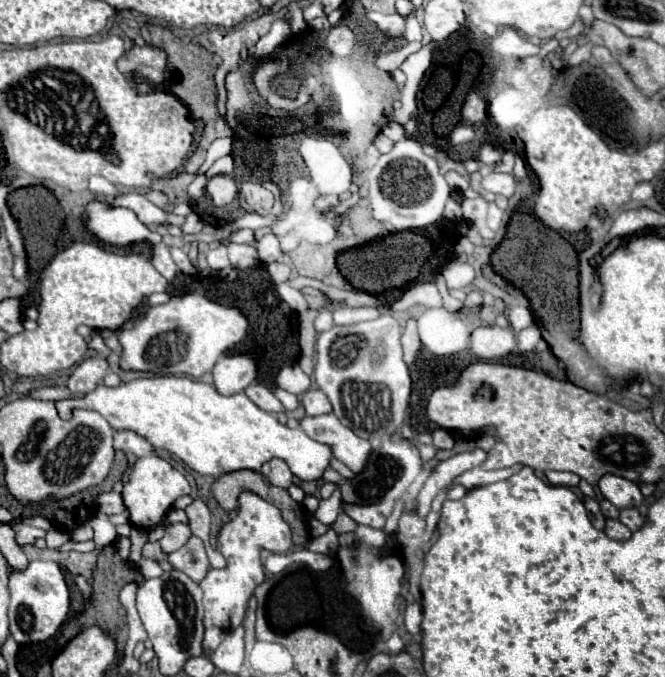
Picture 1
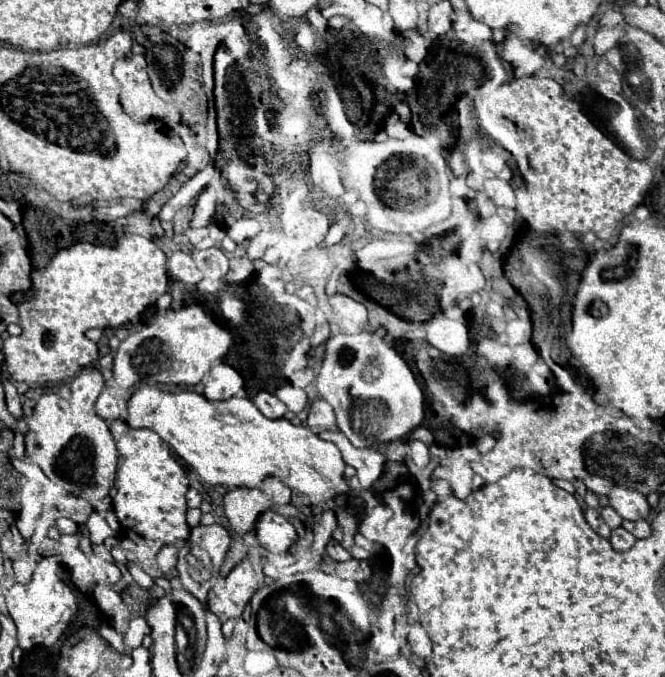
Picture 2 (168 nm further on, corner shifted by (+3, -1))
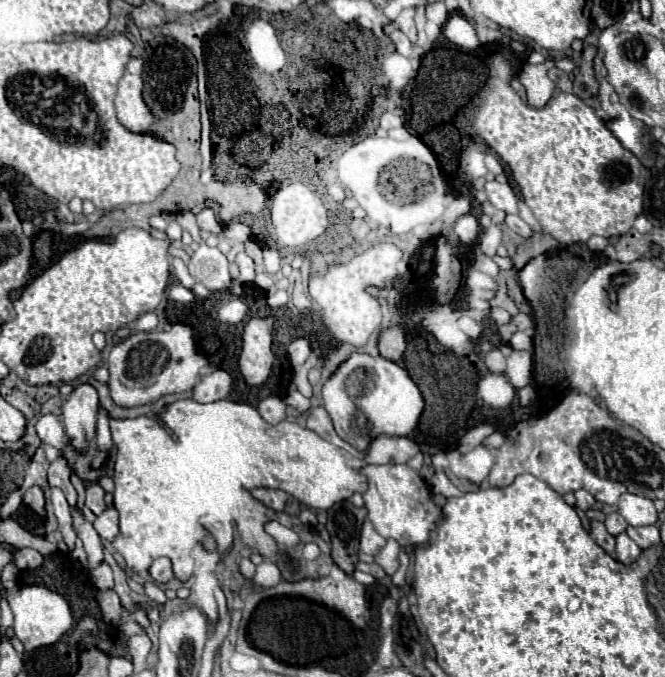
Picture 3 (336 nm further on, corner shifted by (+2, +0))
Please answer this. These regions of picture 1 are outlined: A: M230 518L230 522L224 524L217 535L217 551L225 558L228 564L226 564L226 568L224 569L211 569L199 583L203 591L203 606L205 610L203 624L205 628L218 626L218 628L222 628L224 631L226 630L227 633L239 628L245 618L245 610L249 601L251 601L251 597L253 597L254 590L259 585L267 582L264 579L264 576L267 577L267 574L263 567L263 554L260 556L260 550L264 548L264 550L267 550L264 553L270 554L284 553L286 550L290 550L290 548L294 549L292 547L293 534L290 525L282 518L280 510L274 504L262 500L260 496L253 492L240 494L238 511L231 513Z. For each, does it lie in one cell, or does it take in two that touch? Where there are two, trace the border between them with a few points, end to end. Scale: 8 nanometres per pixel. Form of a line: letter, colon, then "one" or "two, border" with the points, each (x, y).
A: one

